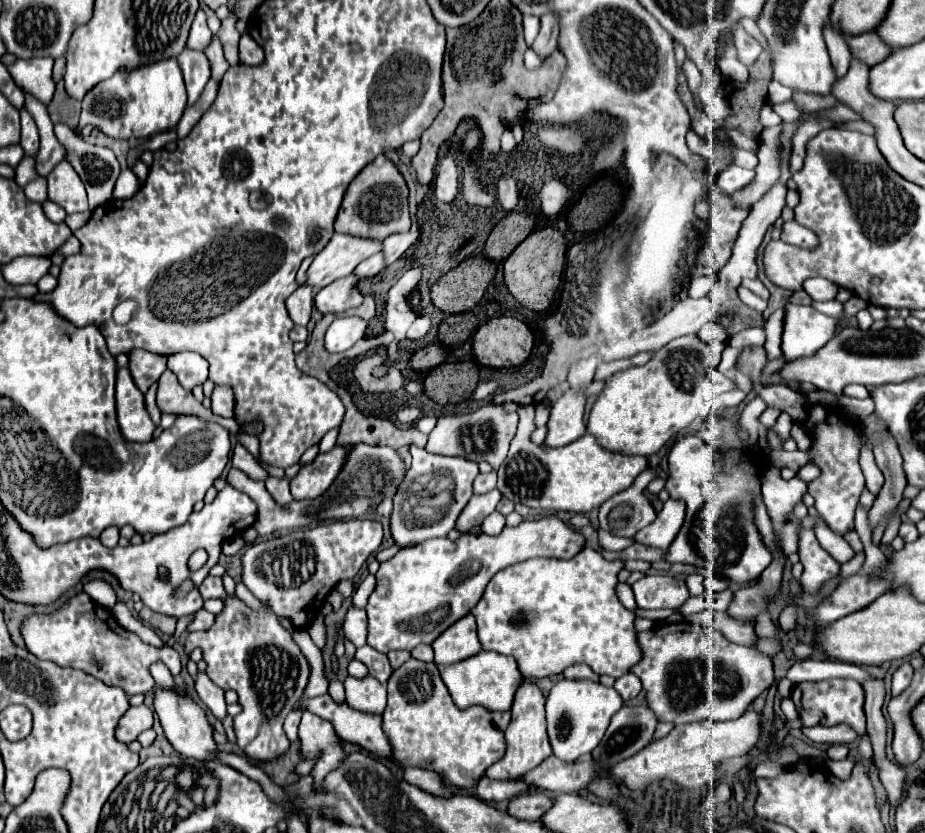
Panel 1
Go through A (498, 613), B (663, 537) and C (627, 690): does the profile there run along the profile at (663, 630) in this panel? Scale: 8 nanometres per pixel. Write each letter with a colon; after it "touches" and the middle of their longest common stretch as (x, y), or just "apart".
A: touches (640, 652)
B: apart
C: touches (640, 680)

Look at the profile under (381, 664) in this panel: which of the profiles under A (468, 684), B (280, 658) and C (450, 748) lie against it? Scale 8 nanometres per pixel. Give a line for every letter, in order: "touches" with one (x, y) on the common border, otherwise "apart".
A: apart
B: apart
C: touches (389, 677)

